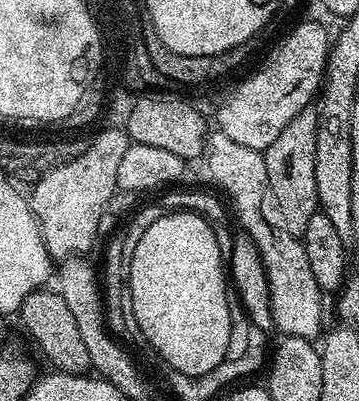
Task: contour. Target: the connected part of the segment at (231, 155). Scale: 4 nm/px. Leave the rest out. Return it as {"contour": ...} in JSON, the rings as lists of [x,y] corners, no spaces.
{"contour":[[[214,132],[205,139],[203,162],[209,165],[209,174],[213,177],[214,184],[233,201],[231,210],[233,214],[237,213],[237,218],[241,221],[240,229],[249,234],[262,258],[267,288],[270,290],[270,310],[274,327],[281,329],[282,335],[291,338],[320,339],[323,334],[321,317],[325,314],[321,307],[323,291],[319,284],[315,284],[305,246],[300,238],[291,236],[291,232],[284,230],[276,221],[269,222],[265,215],[269,181],[264,153],[230,140],[225,134]]]}

